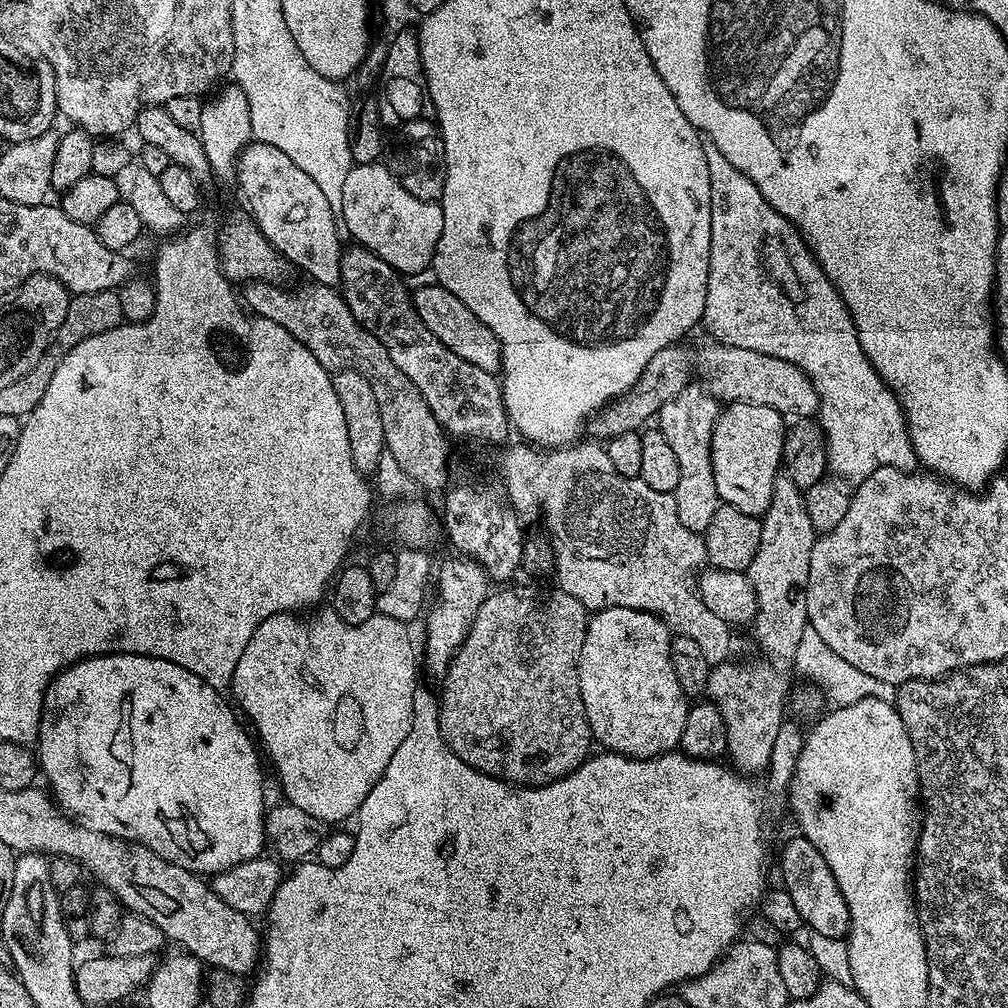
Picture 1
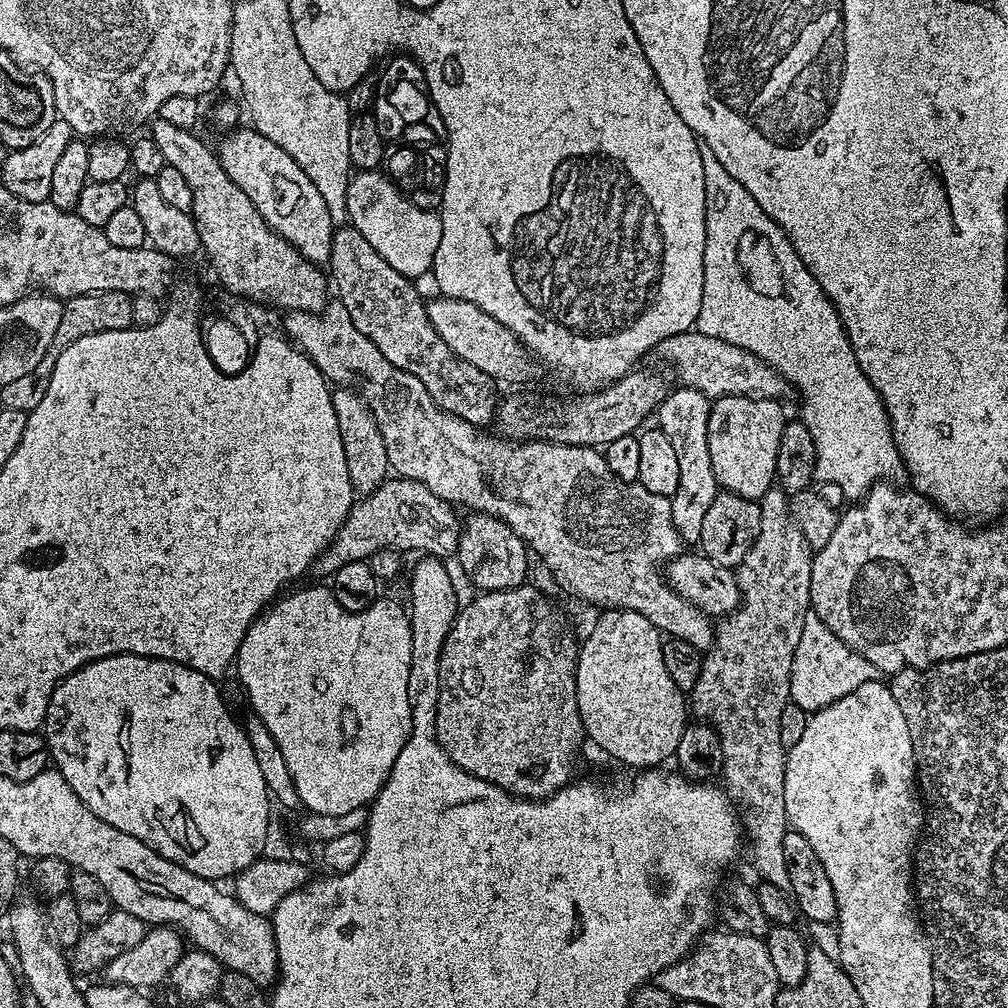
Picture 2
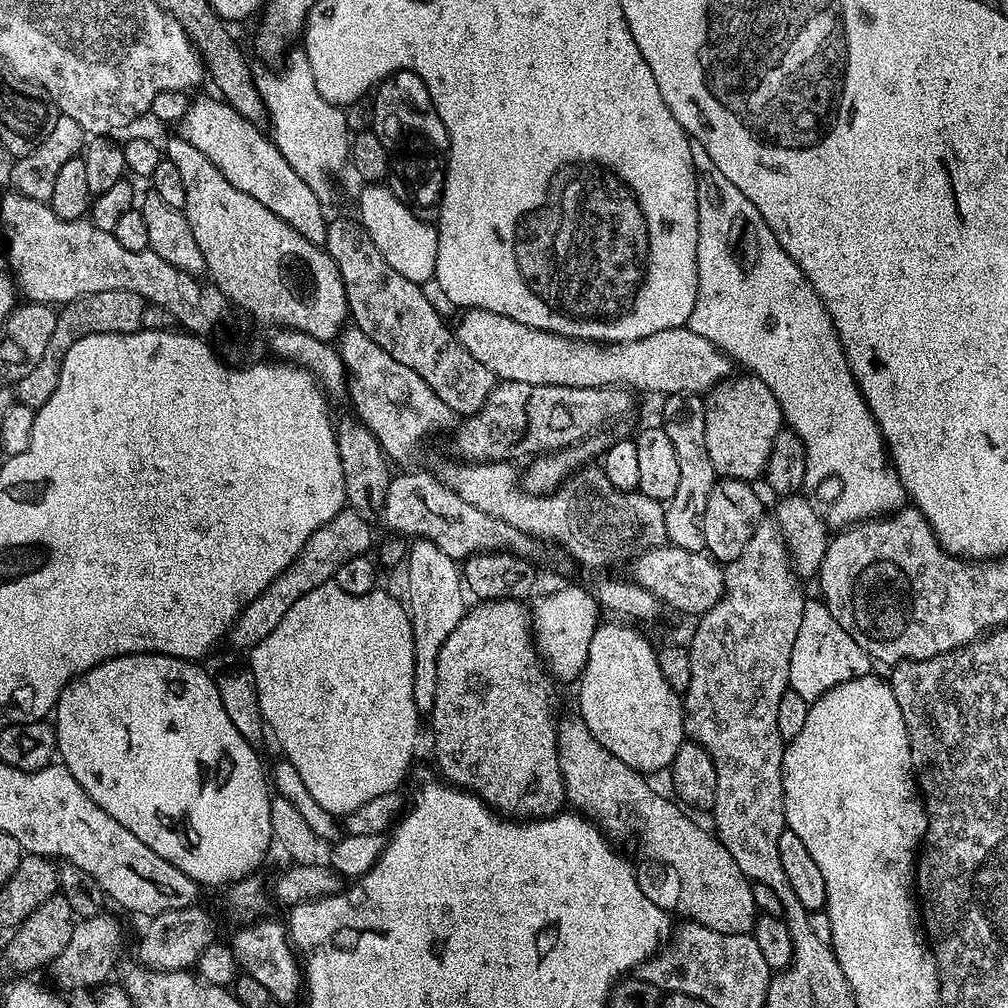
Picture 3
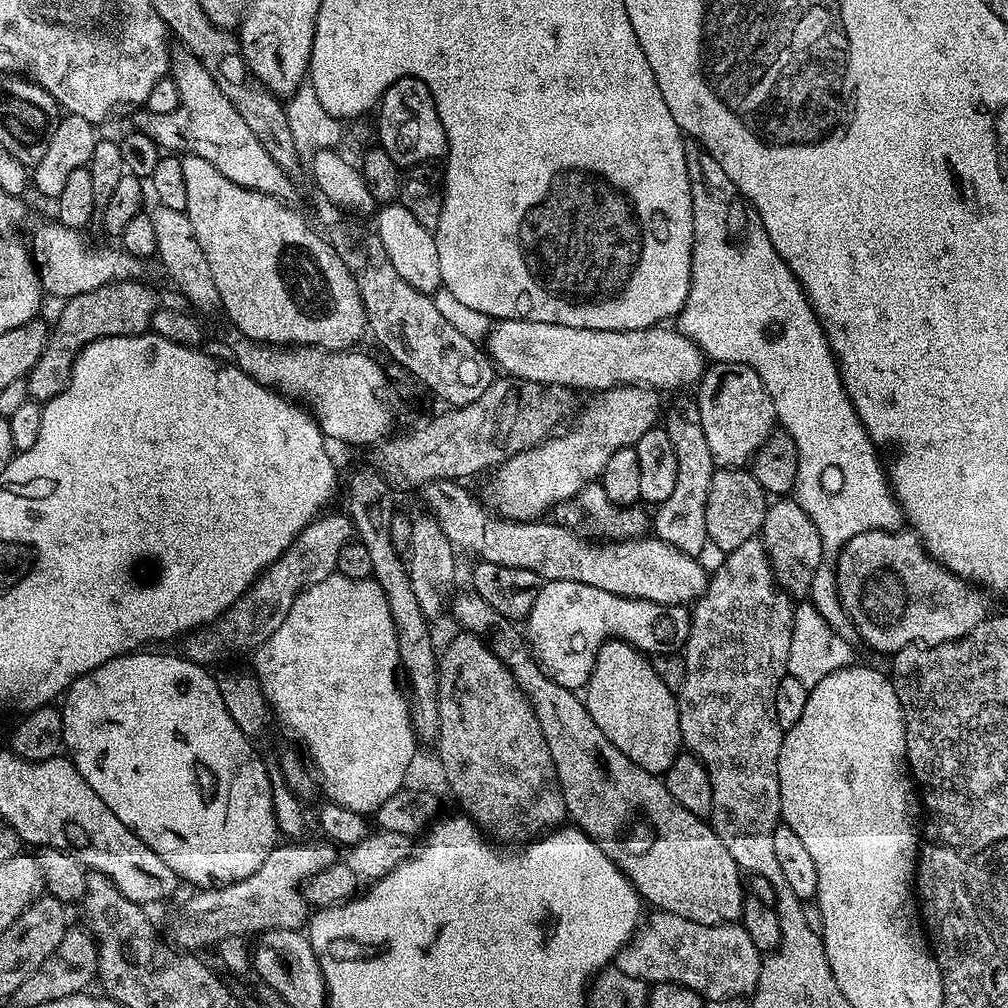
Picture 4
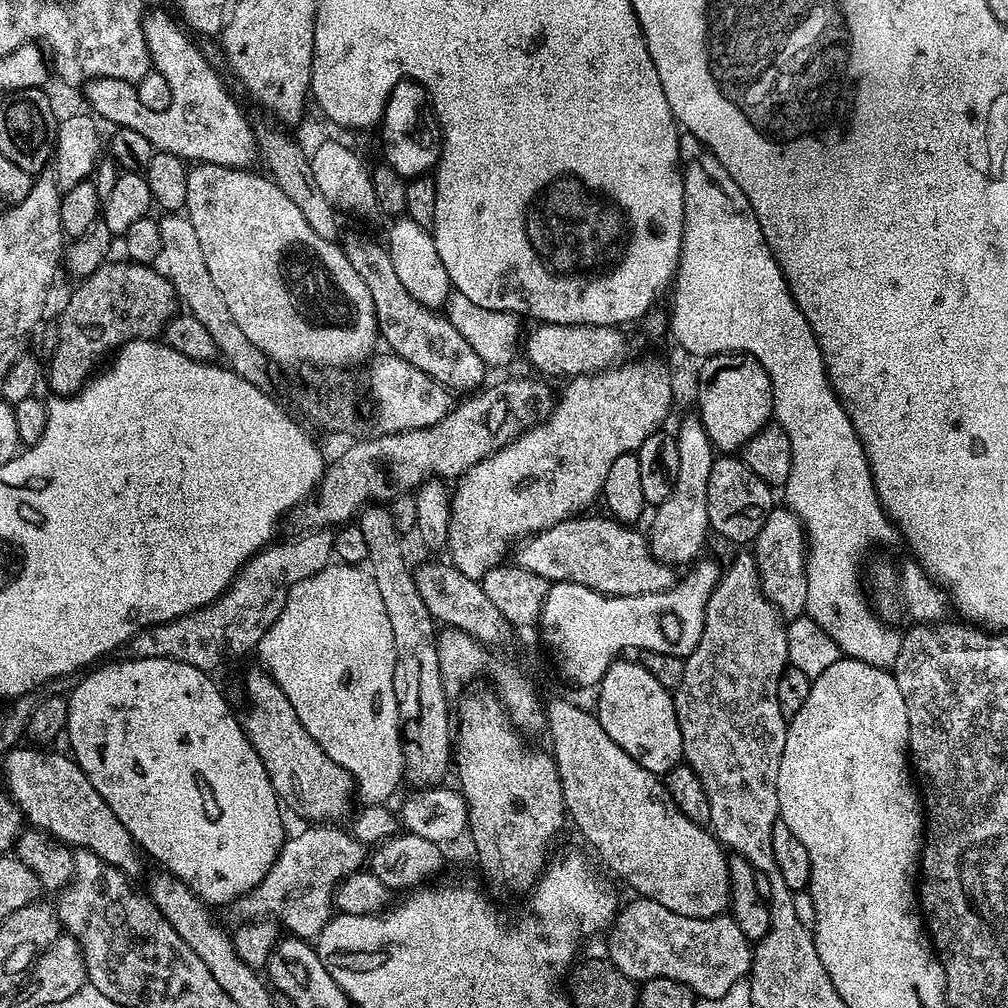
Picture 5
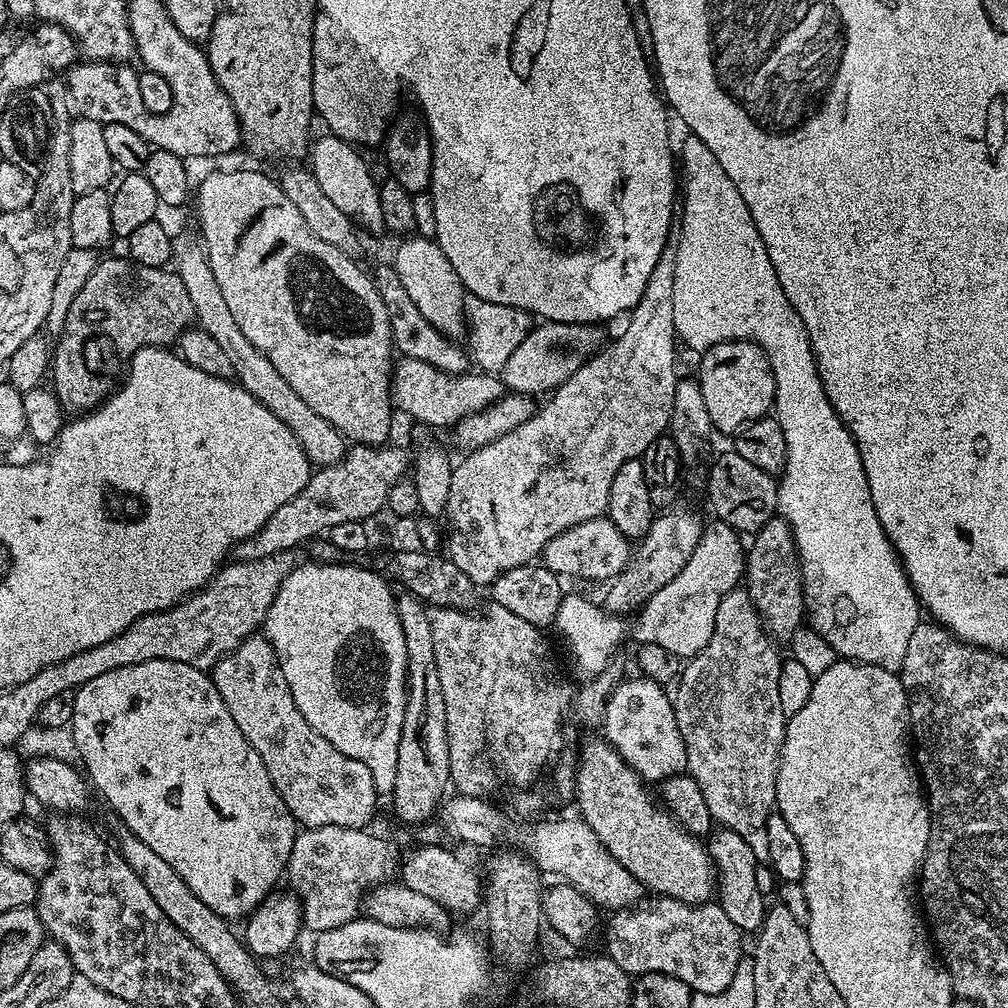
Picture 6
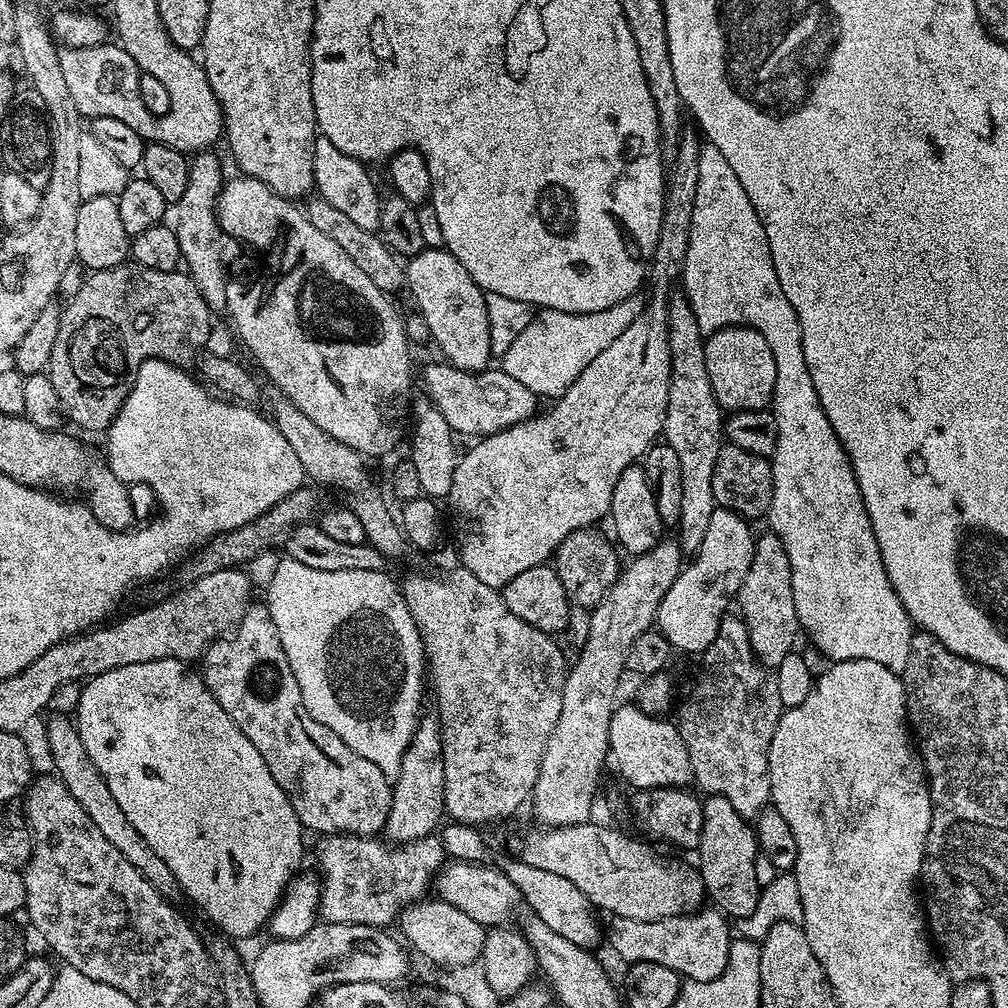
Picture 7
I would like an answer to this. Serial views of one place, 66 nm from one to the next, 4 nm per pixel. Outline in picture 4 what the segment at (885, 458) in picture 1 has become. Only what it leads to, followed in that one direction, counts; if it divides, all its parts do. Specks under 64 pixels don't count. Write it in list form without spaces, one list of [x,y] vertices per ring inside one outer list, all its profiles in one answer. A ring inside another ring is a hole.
[[[685,139],[684,153],[686,170],[690,174],[694,246],[690,290],[678,317],[679,332],[697,344],[709,361],[745,364],[754,370],[754,374],[758,374],[758,378],[762,378],[766,394],[770,394],[770,402],[774,402],[779,427],[788,432],[798,446],[798,478],[794,499],[818,526],[825,553],[840,553],[850,538],[863,532],[895,532],[903,529],[906,524],[904,510],[892,493],[885,465],[880,465],[881,453],[866,434],[856,407],[844,389],[836,355],[828,345],[824,327],[816,317],[804,287],[790,266],[786,266],[778,250],[774,250],[774,242],[770,242],[762,226],[762,218],[758,218],[754,206],[741,194],[738,186],[726,178],[726,170],[714,162],[712,155],[697,140]],[[828,480],[840,480],[840,485],[832,488]]]

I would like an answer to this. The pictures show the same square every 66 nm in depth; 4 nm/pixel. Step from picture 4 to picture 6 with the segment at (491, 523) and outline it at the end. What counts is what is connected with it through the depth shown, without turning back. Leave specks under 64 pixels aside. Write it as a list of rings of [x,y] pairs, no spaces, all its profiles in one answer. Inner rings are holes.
[[[604,516],[582,522],[551,540],[544,547],[542,563],[555,576],[567,578],[577,576],[580,580],[604,580],[611,582],[620,575],[630,559],[630,542],[614,526],[614,522]]]

